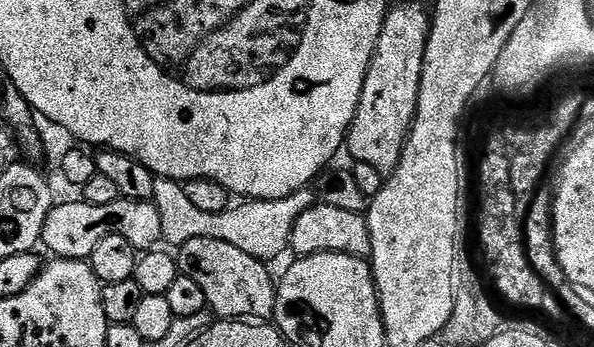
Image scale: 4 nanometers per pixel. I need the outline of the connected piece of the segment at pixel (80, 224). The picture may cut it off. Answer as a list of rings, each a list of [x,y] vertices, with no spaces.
[[[83,199],[53,204],[50,215],[46,215],[46,227],[42,227],[40,240],[43,248],[52,252],[53,258],[65,257],[71,261],[83,261],[91,258],[94,247],[106,239],[106,235],[122,235],[122,239],[134,243],[137,251],[148,251],[162,238],[162,223],[158,220],[158,211],[151,201],[125,201],[105,203],[103,207],[94,207]]]

